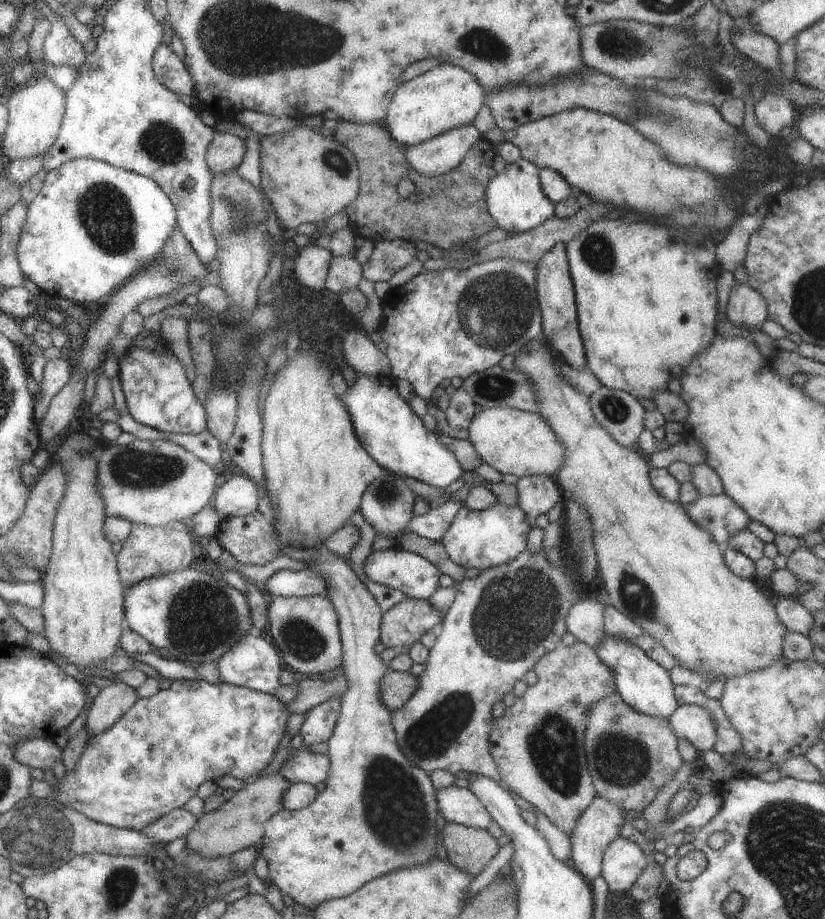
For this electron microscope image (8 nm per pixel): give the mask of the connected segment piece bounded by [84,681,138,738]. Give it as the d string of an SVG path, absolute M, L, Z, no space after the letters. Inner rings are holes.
M121 681L100 690L87 706L84 728L88 738L107 730L137 699L135 689Z

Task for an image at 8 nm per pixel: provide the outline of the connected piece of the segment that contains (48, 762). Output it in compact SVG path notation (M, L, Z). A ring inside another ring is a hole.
M50 735L18 741L13 754L20 763L42 771L51 770L54 764L62 760L62 750L55 745Z

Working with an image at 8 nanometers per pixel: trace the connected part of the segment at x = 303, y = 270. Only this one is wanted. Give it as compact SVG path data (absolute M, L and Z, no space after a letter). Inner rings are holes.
M311 241L298 251L294 270L291 271L290 277L301 286L321 291L324 288L328 260L331 258L331 254L327 249L313 243Z

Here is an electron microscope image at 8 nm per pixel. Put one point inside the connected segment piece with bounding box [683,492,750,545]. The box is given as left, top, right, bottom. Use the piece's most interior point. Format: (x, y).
(718, 515)

